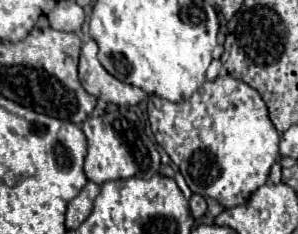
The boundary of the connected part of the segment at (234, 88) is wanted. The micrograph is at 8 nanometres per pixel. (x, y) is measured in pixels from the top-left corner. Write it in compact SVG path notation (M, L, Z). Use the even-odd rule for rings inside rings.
M230 74L204 82L190 100L178 104L150 96L148 116L156 142L180 168L190 190L218 200L224 208L242 204L256 188L264 186L270 166L278 158L280 136L268 118L264 100L254 88Z

